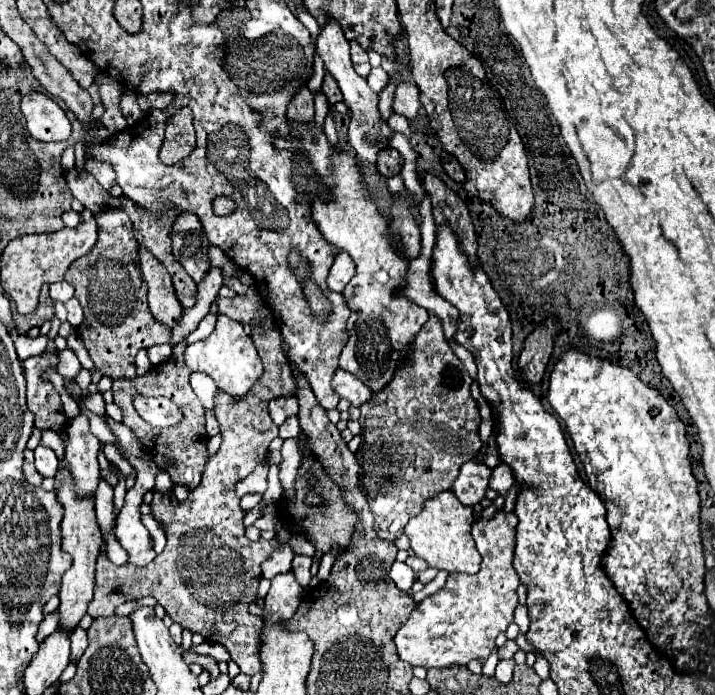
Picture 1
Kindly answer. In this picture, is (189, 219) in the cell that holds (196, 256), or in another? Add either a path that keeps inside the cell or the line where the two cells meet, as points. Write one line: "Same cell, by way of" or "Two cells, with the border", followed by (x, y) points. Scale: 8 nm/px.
Two cells, with the border (171, 234), (184, 231), (203, 232)

